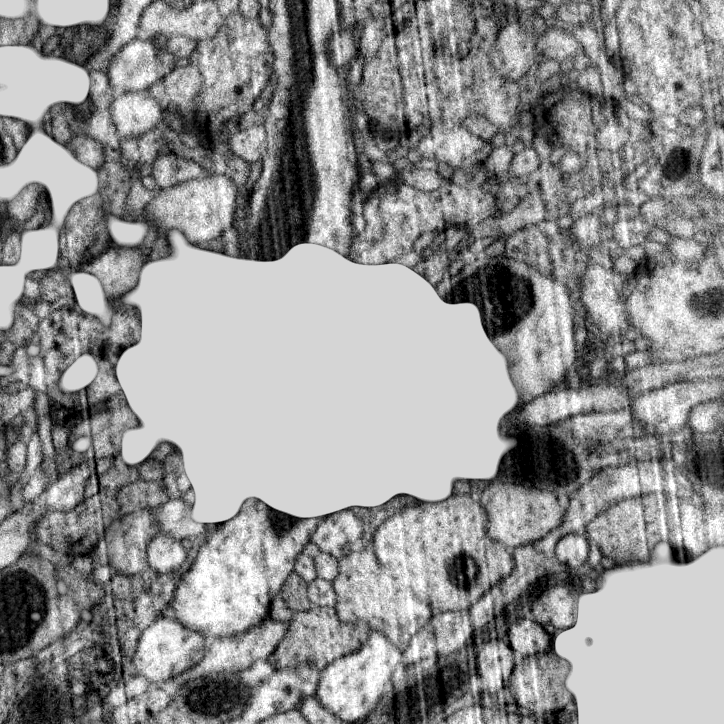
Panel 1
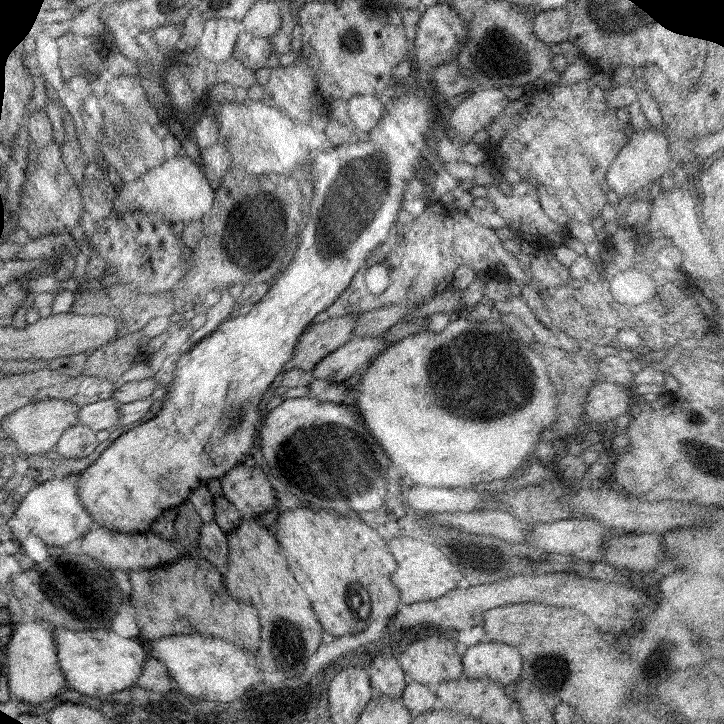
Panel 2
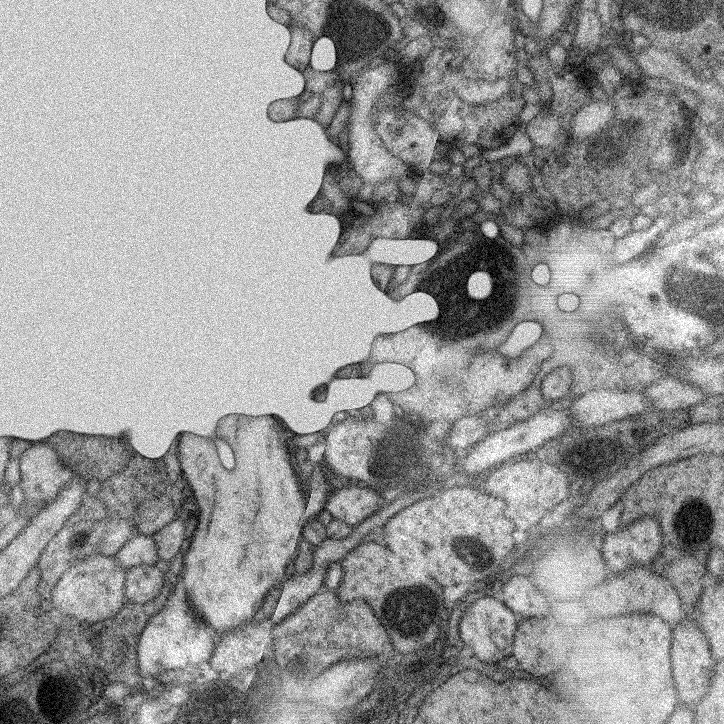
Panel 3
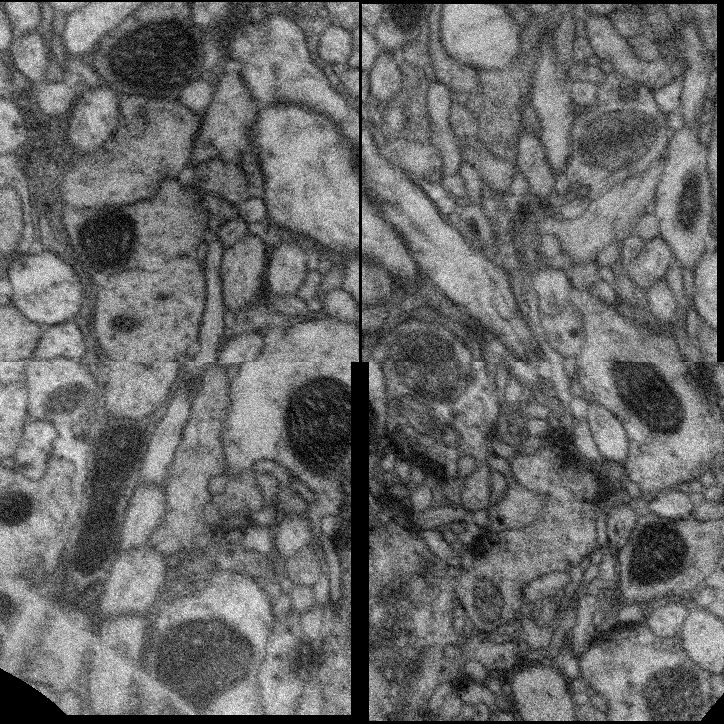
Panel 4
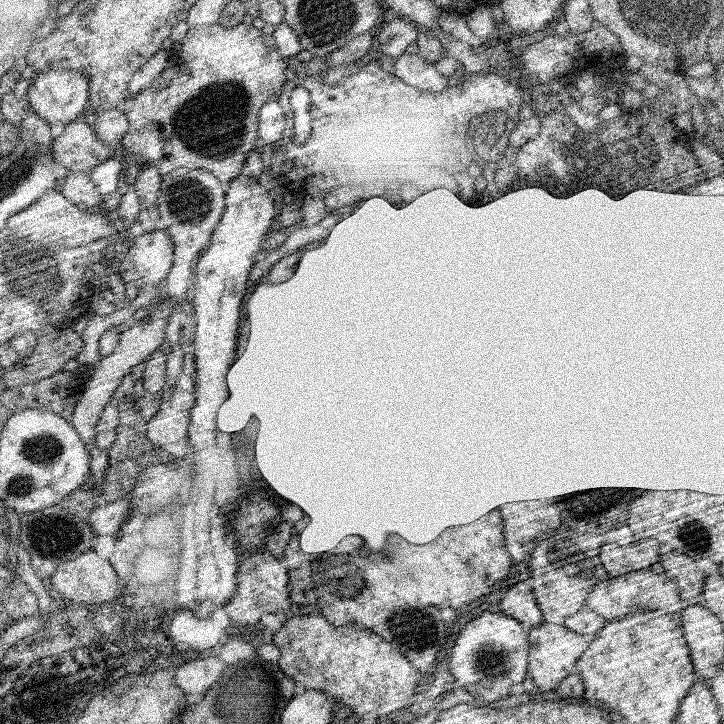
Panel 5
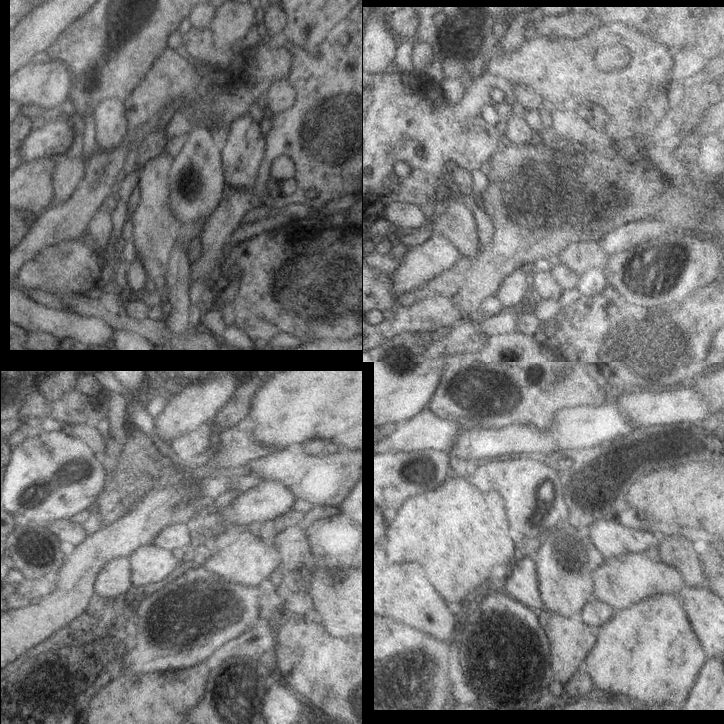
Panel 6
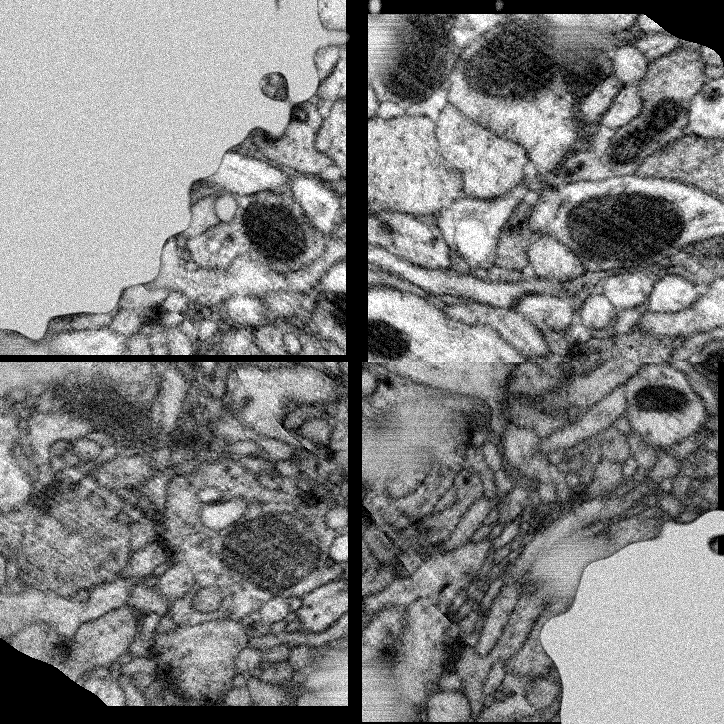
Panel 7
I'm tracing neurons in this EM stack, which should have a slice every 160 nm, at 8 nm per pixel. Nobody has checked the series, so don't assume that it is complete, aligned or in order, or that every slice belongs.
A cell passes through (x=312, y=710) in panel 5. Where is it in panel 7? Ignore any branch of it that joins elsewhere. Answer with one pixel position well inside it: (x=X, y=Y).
(x=625, y=106)

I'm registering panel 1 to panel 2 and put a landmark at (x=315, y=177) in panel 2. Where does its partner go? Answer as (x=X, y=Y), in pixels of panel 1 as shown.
(x=231, y=222)

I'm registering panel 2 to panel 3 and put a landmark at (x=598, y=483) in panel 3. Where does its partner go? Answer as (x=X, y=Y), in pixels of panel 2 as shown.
(x=486, y=594)

